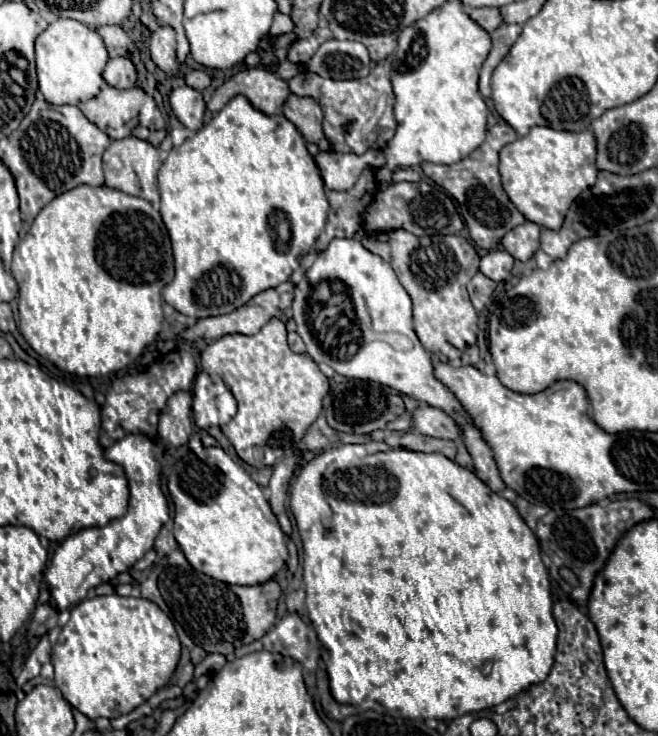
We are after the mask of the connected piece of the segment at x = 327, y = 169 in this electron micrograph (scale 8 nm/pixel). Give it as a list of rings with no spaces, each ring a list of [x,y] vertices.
[[[335,151],[319,153],[315,157],[315,163],[321,171],[321,177],[325,181],[327,189],[333,191],[347,191],[355,185],[359,173],[365,167],[381,167],[385,165],[385,155],[381,151],[367,151],[365,155],[343,155]]]

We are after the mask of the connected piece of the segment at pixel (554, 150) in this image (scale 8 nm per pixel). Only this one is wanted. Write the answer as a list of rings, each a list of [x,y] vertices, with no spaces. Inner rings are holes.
[[[537,125],[529,135],[515,139],[499,151],[499,173],[507,197],[523,217],[555,231],[563,225],[565,213],[577,195],[595,185],[595,135],[591,131],[571,133]]]

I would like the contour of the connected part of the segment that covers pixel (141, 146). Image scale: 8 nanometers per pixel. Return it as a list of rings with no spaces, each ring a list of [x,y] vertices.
[[[125,137],[113,141],[103,155],[103,171],[105,171],[105,185],[111,189],[119,189],[127,195],[141,197],[149,203],[159,203],[159,187],[157,187],[157,171],[161,167],[157,149],[147,141],[137,137]]]

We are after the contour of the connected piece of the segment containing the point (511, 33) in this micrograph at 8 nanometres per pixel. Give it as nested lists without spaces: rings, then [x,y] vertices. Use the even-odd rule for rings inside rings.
[[[503,23],[501,27],[497,27],[493,33],[491,33],[491,39],[493,39],[493,47],[491,47],[491,53],[489,57],[485,59],[483,67],[481,67],[481,77],[479,77],[478,88],[479,93],[483,97],[489,97],[491,95],[491,87],[489,87],[489,81],[491,81],[491,73],[493,69],[497,67],[497,63],[509,53],[511,45],[515,43],[515,39],[519,37],[521,33],[521,25],[507,25]]]

